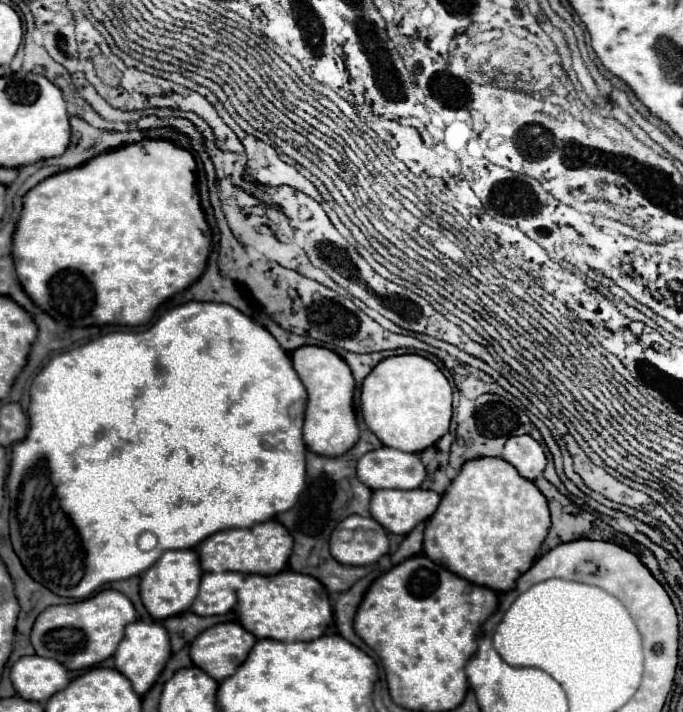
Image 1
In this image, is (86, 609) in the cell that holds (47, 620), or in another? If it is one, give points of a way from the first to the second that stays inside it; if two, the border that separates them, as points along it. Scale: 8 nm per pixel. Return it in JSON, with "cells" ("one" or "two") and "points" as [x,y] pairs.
{"cells":"one","points":[[65,610]]}

